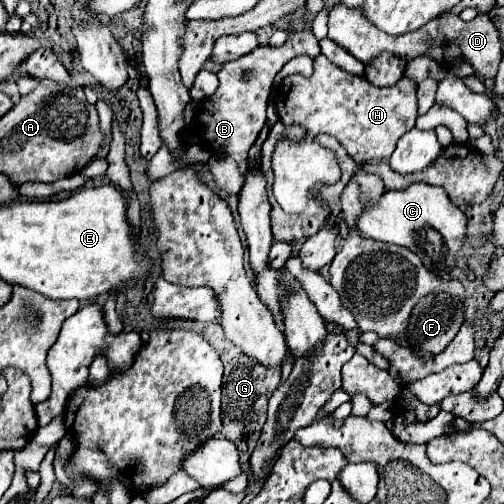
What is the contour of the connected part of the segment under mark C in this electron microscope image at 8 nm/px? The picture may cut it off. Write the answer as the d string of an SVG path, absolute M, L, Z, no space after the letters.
M413 183L403 191L385 191L379 205L367 207L359 217L359 231L365 237L407 247L433 271L439 279L449 281L455 269L455 257L467 239L467 217L455 207L441 187Z

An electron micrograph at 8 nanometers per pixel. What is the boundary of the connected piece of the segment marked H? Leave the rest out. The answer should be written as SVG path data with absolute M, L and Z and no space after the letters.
M317 57L311 77L289 75L275 93L275 109L279 119L289 125L297 123L307 133L327 133L335 137L355 163L387 161L395 151L397 139L415 126L417 119L417 85L401 79L393 87L375 87L365 77L341 71L325 57Z

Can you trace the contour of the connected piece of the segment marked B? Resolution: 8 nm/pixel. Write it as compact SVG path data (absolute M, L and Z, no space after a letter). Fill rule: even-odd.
M293 31L281 47L263 45L243 55L241 59L225 63L221 71L217 73L219 77L217 91L201 103L201 109L197 113L201 143L209 145L211 153L217 157L229 157L241 151L249 151L259 131L265 125L265 109L267 109L267 101L271 95L273 77L281 71L281 67L289 59L297 55L309 55L311 59L315 59L319 53L321 53L319 41L315 39L311 31ZM245 71L251 71L251 81L241 81L241 75Z

